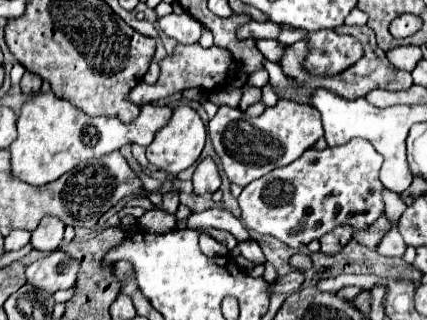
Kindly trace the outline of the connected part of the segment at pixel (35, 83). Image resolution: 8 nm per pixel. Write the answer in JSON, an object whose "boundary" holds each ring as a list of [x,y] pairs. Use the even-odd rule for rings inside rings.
{"boundary":[[[24,73],[20,85],[22,85],[24,95],[36,95],[40,91],[40,87],[42,87],[42,79],[38,75],[34,75],[34,73]]]}

